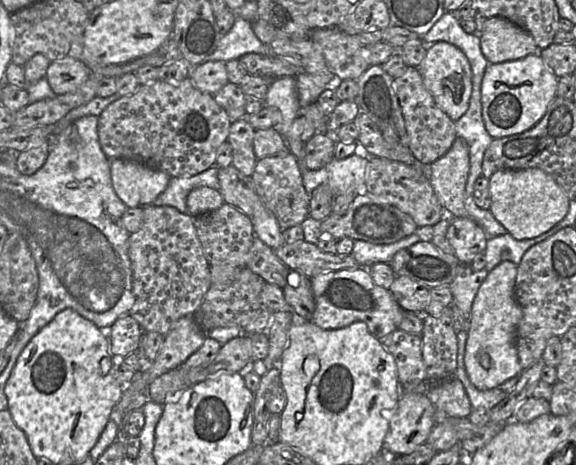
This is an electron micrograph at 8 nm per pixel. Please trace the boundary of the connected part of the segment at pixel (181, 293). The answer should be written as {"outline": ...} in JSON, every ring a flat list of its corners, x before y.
{"outline":[[144,206,142,224,129,236,128,255,135,296,135,303,128,315,140,324,144,332,158,332,166,336,180,318,195,314,211,287,209,264,197,237,194,217,171,206]]}

